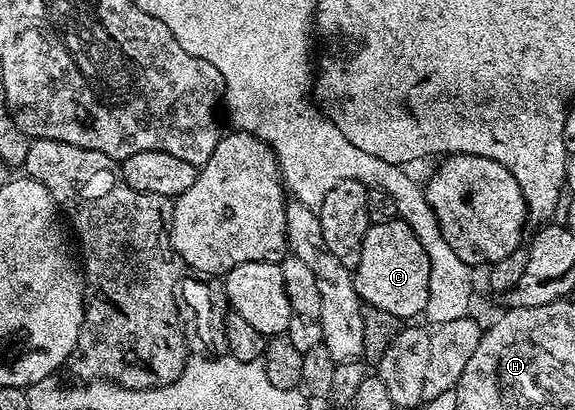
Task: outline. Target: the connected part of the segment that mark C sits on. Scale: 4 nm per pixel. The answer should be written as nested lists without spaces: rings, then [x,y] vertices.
[[[396,217],[393,221],[373,223],[367,228],[365,241],[361,245],[361,261],[353,272],[355,288],[360,300],[368,307],[385,309],[385,313],[393,313],[400,321],[411,321],[414,315],[422,316],[429,301],[429,257],[425,257],[425,249],[421,249],[421,241],[417,241],[417,233],[409,229],[403,220]]]

